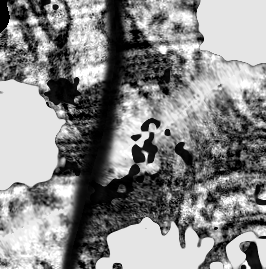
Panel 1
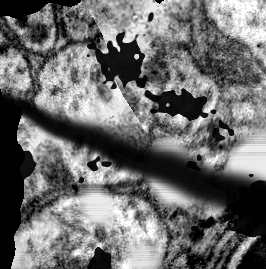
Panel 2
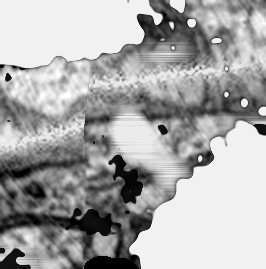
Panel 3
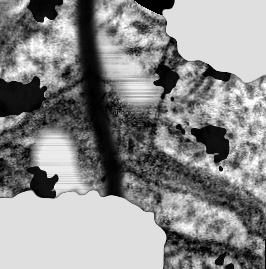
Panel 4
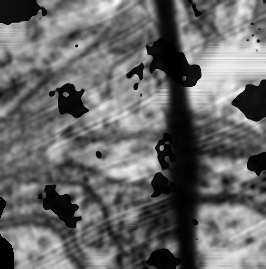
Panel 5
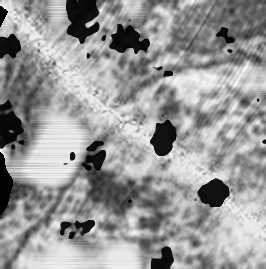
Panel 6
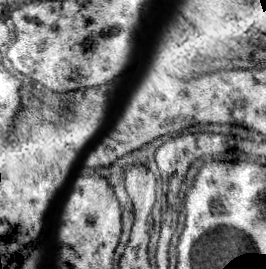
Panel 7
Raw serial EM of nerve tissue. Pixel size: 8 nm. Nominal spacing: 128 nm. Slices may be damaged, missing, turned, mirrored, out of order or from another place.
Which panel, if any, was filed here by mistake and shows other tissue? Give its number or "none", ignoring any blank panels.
6

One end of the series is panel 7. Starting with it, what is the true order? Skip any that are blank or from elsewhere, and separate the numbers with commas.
7, 2, 3, 5, 1, 4

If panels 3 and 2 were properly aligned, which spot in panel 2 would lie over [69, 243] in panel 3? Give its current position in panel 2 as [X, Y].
[118, 213]

